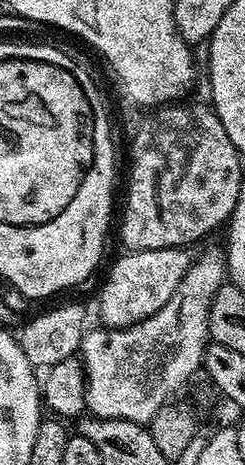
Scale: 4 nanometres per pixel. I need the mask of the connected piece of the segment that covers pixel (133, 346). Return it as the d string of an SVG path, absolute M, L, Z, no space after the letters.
M216 247L197 254L193 258L190 269L186 269L186 277L178 281L178 289L174 289L174 297L141 323L129 327L109 329L103 325L97 326L97 331L89 330L80 342L79 358L84 365L84 380L88 386L86 407L98 419L125 419L135 423L148 424L169 401L188 383L188 378L195 371L201 370L204 361L204 350L208 347L210 336L208 322L210 321L210 305L218 293L218 289L228 279L228 260L225 252Z

